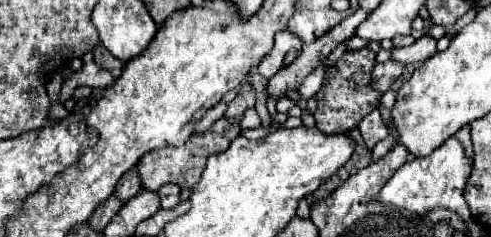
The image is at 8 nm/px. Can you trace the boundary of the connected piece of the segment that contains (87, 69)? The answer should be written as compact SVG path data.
M92 50L83 55L83 63L85 65L83 65L81 71L77 71L67 81L63 81L61 93L59 93L59 103L65 103L67 99L71 99L73 91L77 87L81 87L81 85L87 85L87 87L109 87L115 81L109 71L103 71L103 69L99 69L99 65L95 65Z

